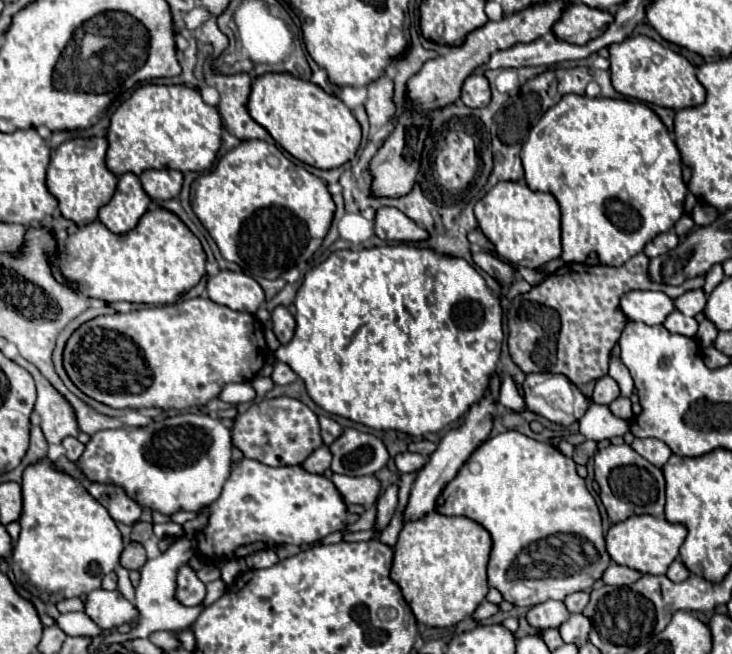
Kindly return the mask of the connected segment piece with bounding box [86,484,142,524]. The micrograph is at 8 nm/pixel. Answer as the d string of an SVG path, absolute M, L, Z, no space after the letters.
M90 484L86 490L94 500L98 500L108 510L108 514L114 522L122 522L122 524L138 522L142 508L132 498L126 498L126 494L122 494L122 490L118 490L118 486Z

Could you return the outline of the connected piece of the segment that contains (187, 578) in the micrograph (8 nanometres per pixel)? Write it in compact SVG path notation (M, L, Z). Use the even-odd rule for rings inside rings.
M184 564L178 570L178 588L176 588L176 598L184 604L184 606L198 606L202 604L206 596L206 586L204 582L198 580L196 572Z

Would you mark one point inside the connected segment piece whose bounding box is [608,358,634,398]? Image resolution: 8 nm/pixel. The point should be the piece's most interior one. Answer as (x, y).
(618, 371)

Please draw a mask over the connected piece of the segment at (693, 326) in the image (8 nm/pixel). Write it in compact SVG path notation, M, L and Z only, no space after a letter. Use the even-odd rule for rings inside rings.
M674 310L666 320L664 320L664 326L666 330L674 332L674 334L682 334L682 336L688 336L688 338L694 338L696 330L698 330L698 322L694 318L688 318L684 316L682 312Z

